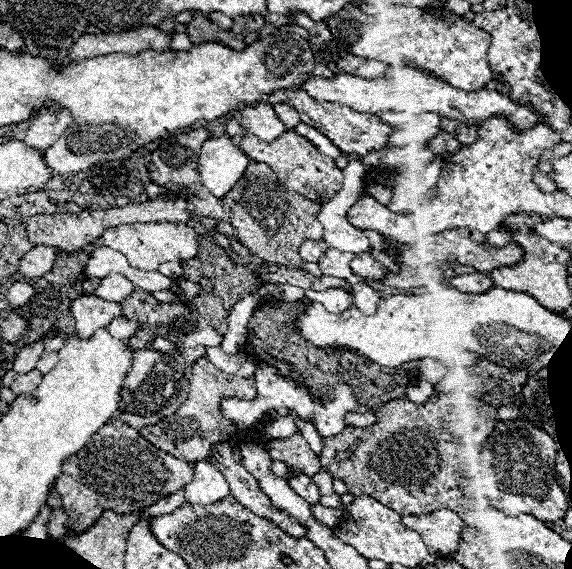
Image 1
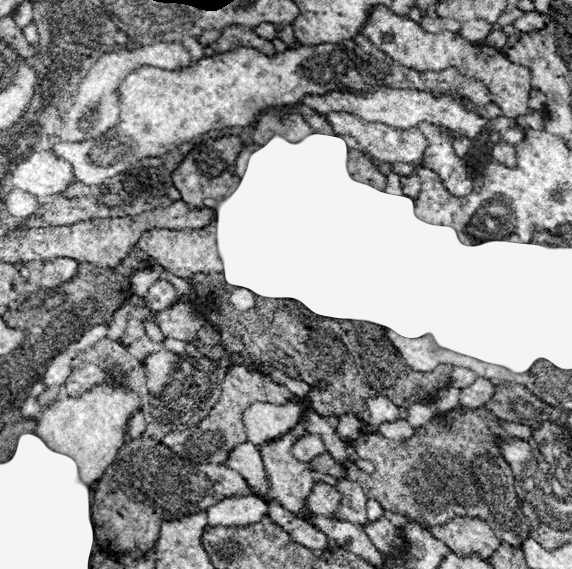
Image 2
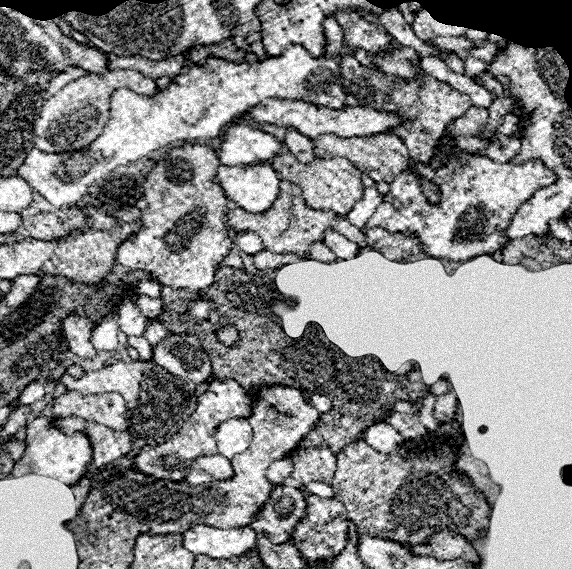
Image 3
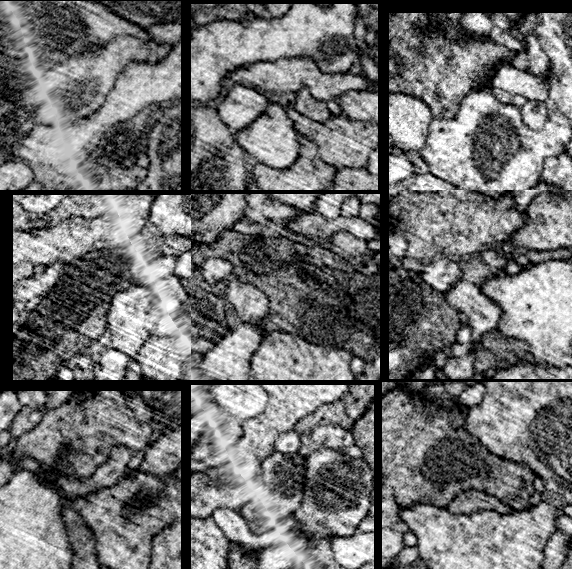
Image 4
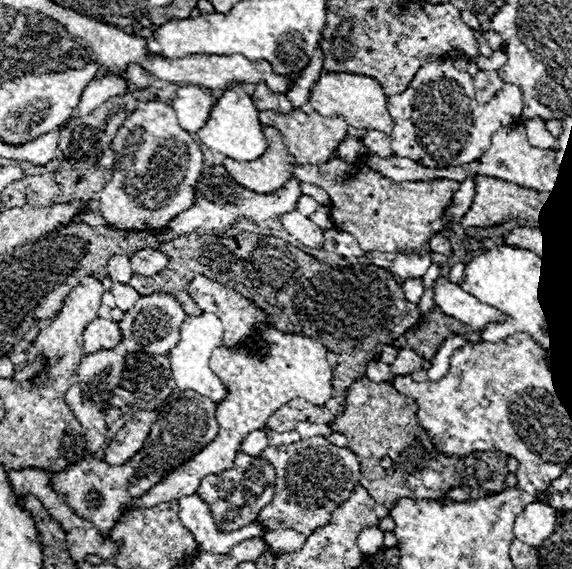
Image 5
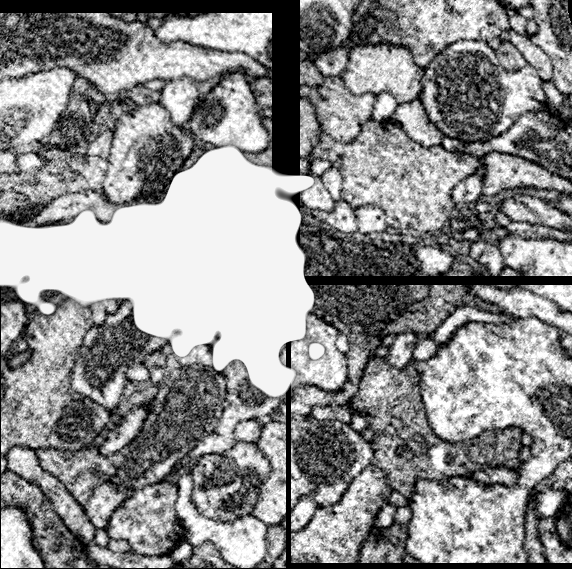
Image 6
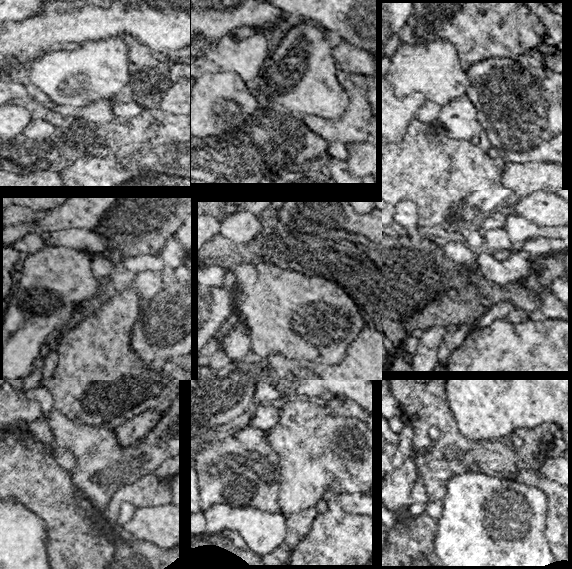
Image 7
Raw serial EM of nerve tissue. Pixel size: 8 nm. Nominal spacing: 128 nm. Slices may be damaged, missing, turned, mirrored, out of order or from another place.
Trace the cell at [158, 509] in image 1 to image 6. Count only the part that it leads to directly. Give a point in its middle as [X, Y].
[148, 521]

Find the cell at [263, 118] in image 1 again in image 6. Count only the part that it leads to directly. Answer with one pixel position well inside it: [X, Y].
[180, 96]

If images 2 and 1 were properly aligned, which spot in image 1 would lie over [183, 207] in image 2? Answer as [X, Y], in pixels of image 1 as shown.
[148, 197]

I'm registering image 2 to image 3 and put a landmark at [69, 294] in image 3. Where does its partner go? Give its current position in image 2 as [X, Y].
[91, 277]

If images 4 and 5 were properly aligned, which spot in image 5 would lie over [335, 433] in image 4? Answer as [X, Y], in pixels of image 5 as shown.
[312, 424]

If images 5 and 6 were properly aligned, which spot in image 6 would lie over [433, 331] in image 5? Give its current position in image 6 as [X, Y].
[445, 312]

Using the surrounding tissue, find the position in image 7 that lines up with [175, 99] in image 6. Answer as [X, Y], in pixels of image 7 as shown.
[249, 59]

